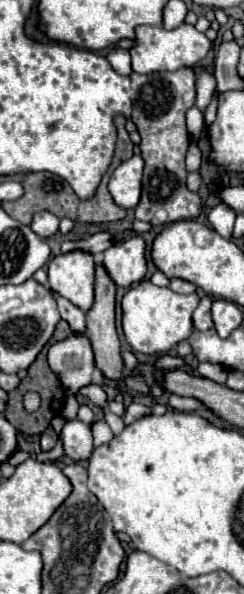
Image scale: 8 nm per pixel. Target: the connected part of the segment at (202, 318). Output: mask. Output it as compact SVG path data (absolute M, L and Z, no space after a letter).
M210 295L202 297L200 305L198 305L196 311L194 311L194 327L196 327L198 331L206 331L206 329L212 329L212 327L214 327L214 325L212 325L212 315L210 315L212 301L214 301L214 299L212 299Z

